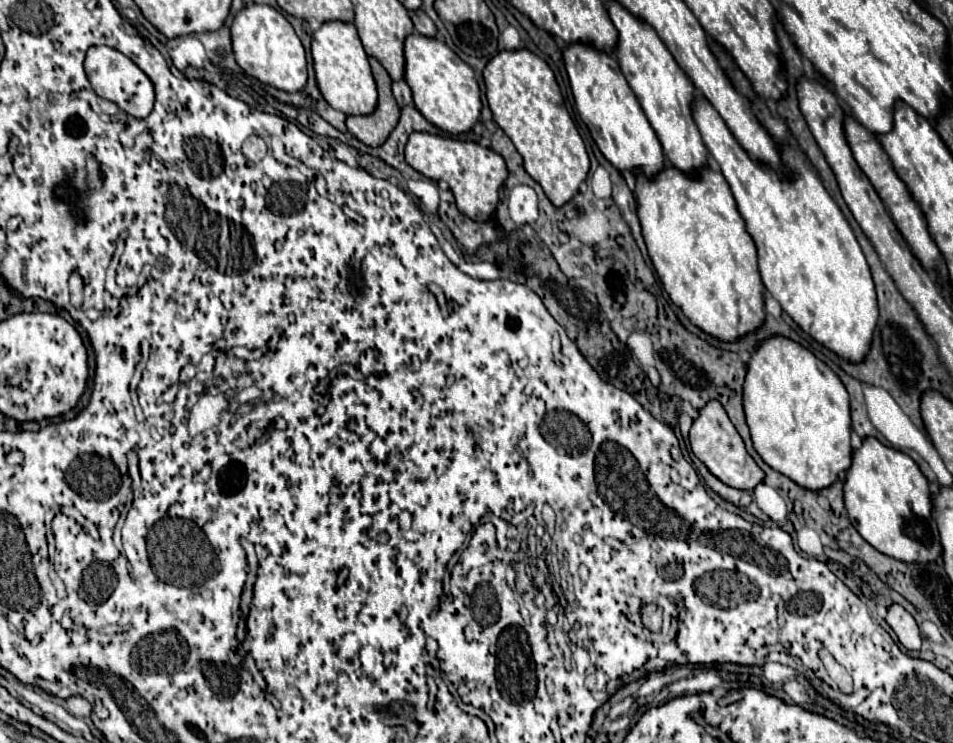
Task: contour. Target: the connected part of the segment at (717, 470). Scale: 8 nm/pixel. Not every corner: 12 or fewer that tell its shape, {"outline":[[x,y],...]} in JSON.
{"outline":[[719,401],[689,431],[695,457],[731,487],[765,477]]}

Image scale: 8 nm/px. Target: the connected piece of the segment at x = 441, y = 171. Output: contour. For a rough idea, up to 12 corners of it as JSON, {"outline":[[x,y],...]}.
{"outline":[[411,133],[405,161],[491,219],[507,167],[473,141]]}

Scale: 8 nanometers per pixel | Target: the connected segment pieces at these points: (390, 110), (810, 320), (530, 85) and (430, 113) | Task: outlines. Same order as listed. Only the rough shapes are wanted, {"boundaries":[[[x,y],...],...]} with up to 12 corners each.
{"boundaries":[[[373,57],[369,65],[379,103],[369,115],[349,115],[347,129],[379,147],[399,121],[391,77]],[[721,47],[797,175],[753,163],[709,101],[693,115],[755,241],[765,289],[863,361],[879,319],[849,223],[785,121]],[[501,51],[483,71],[495,123],[555,207],[589,173],[549,65]],[[435,37],[405,39],[405,81],[435,127],[479,119],[473,69]]]}

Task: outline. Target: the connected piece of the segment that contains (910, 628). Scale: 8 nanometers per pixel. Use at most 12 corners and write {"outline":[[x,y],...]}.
{"outline":[[891,605],[885,621],[901,645],[921,651],[919,627],[901,605]]}

